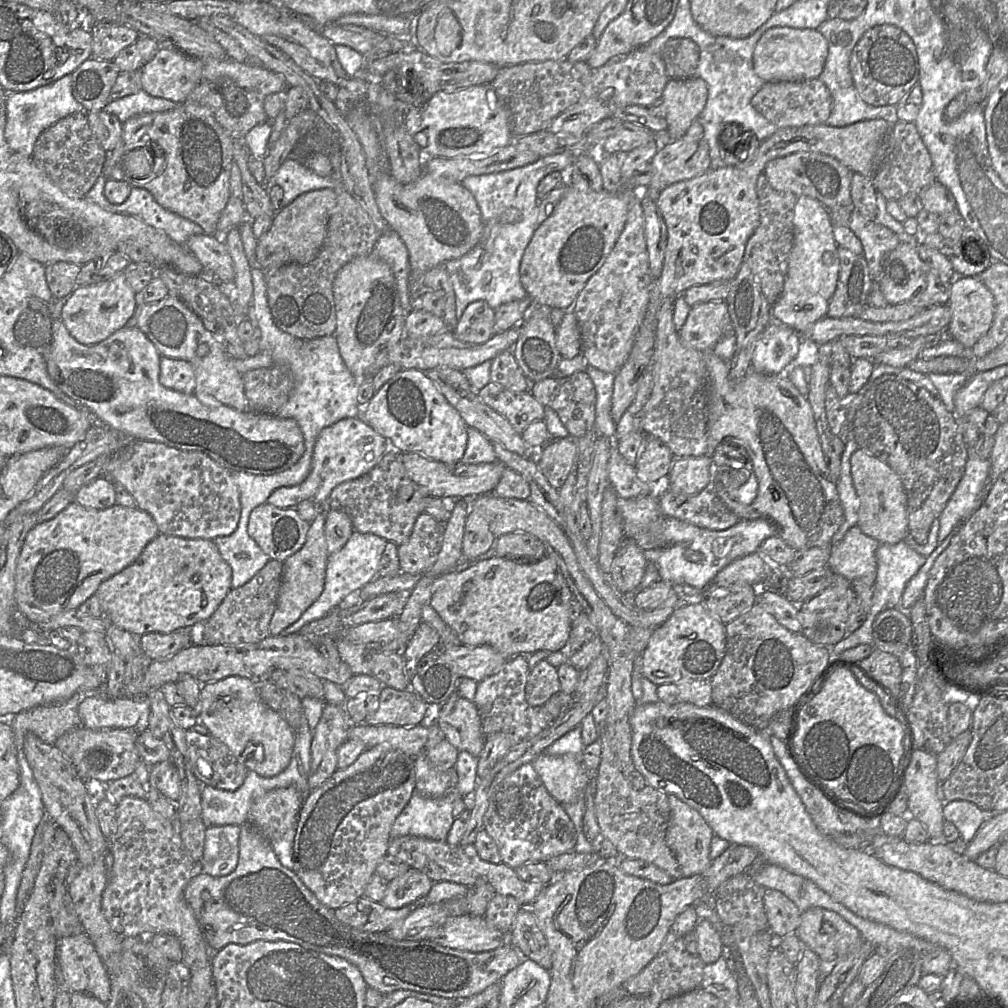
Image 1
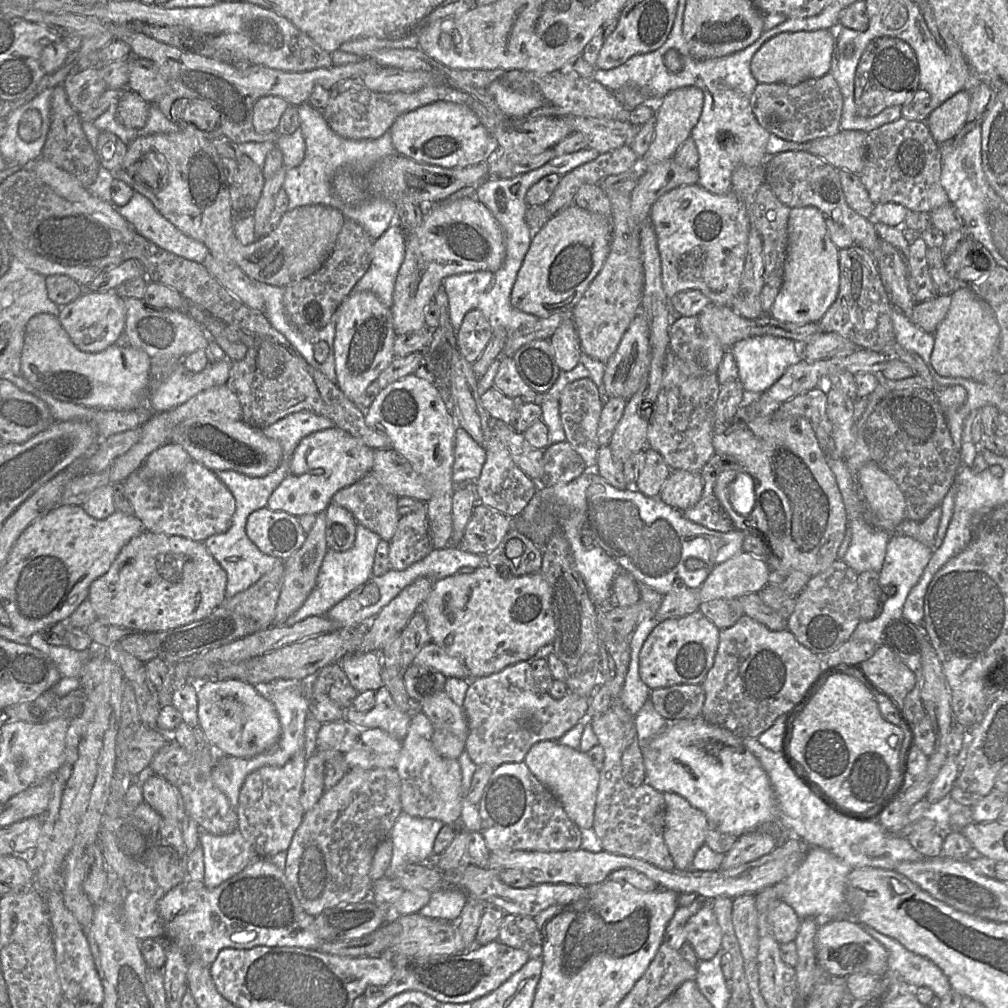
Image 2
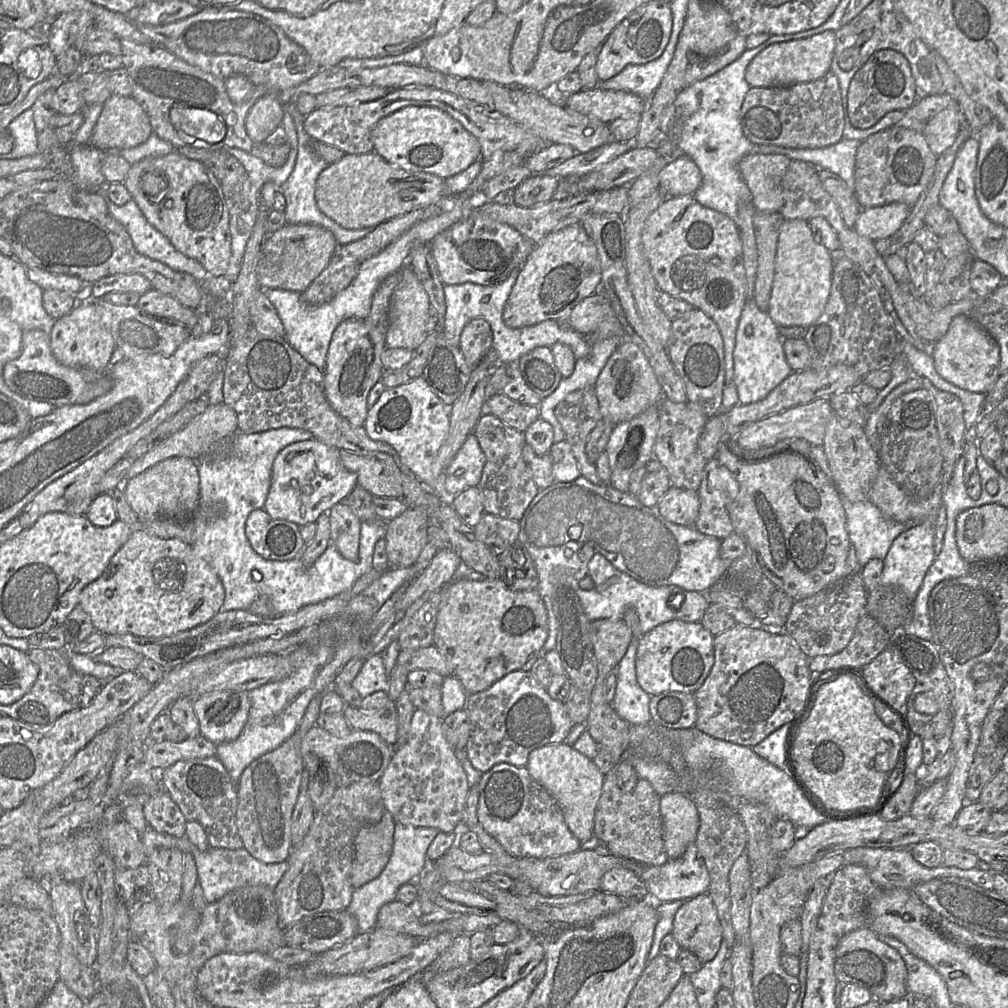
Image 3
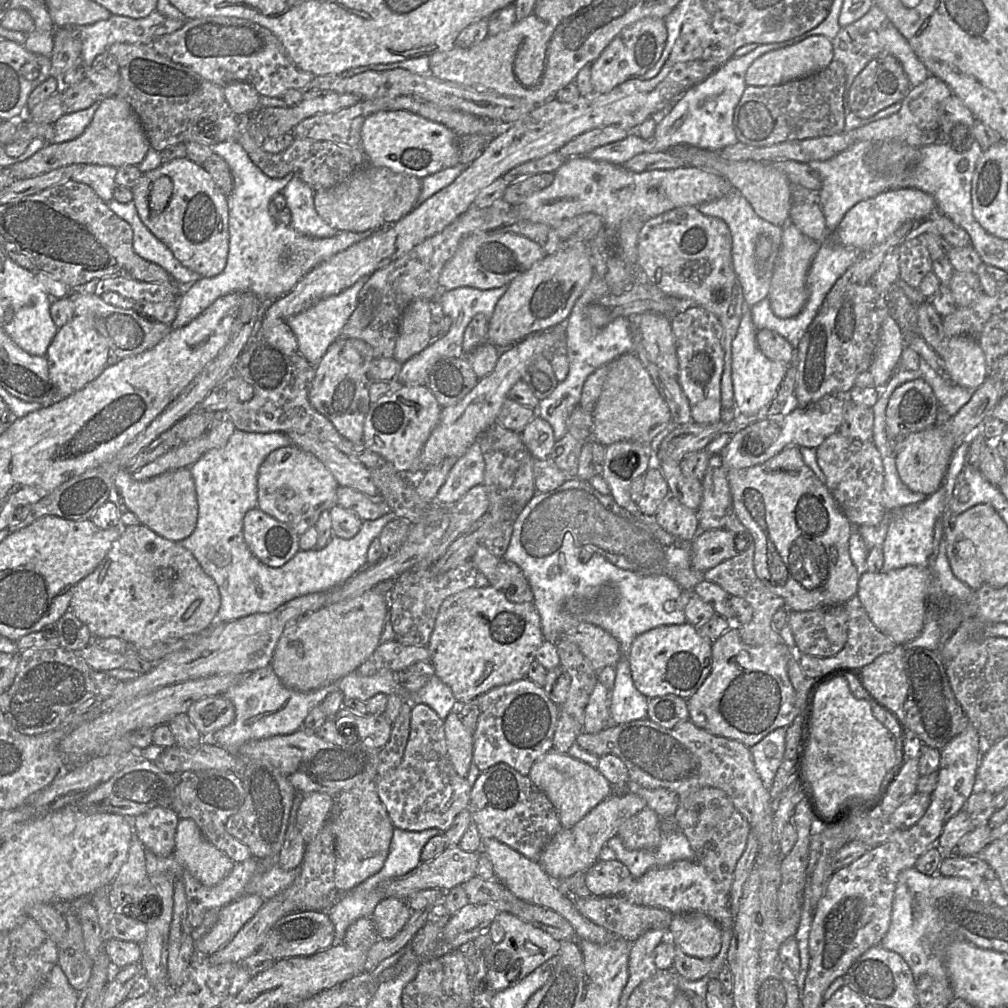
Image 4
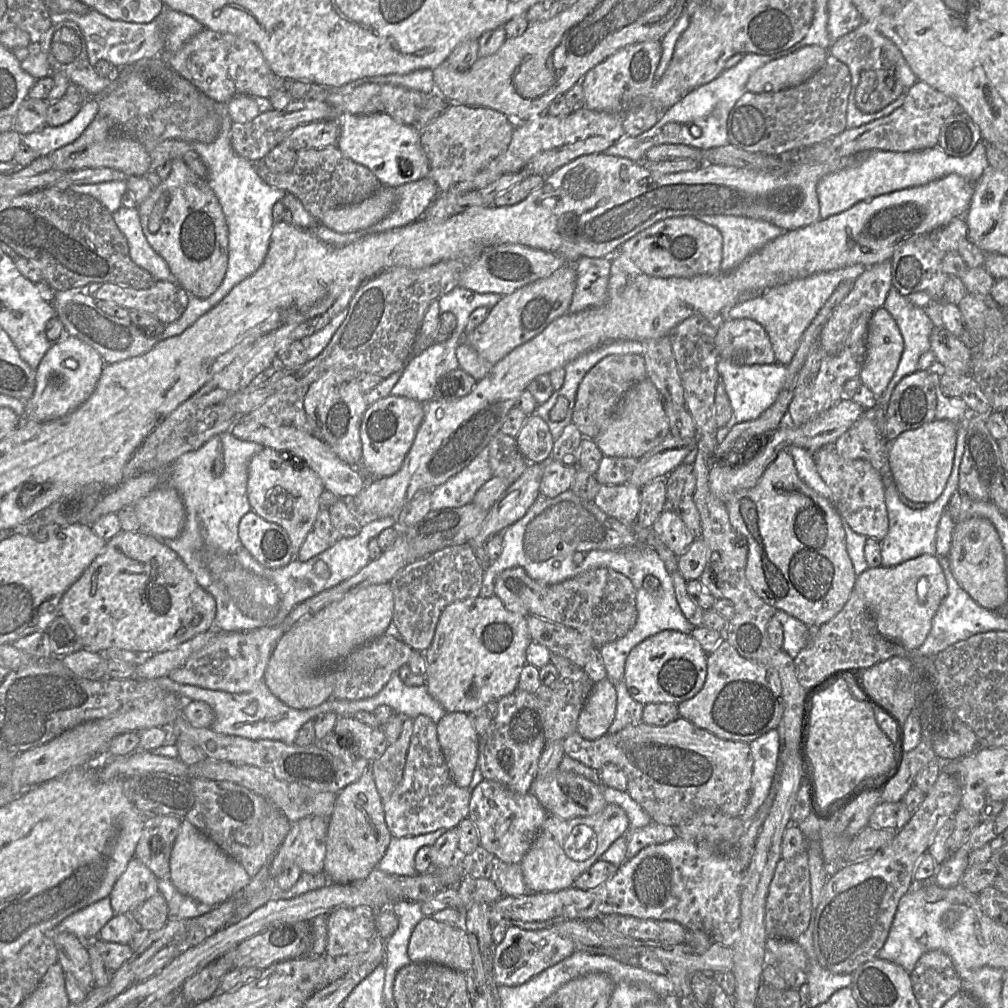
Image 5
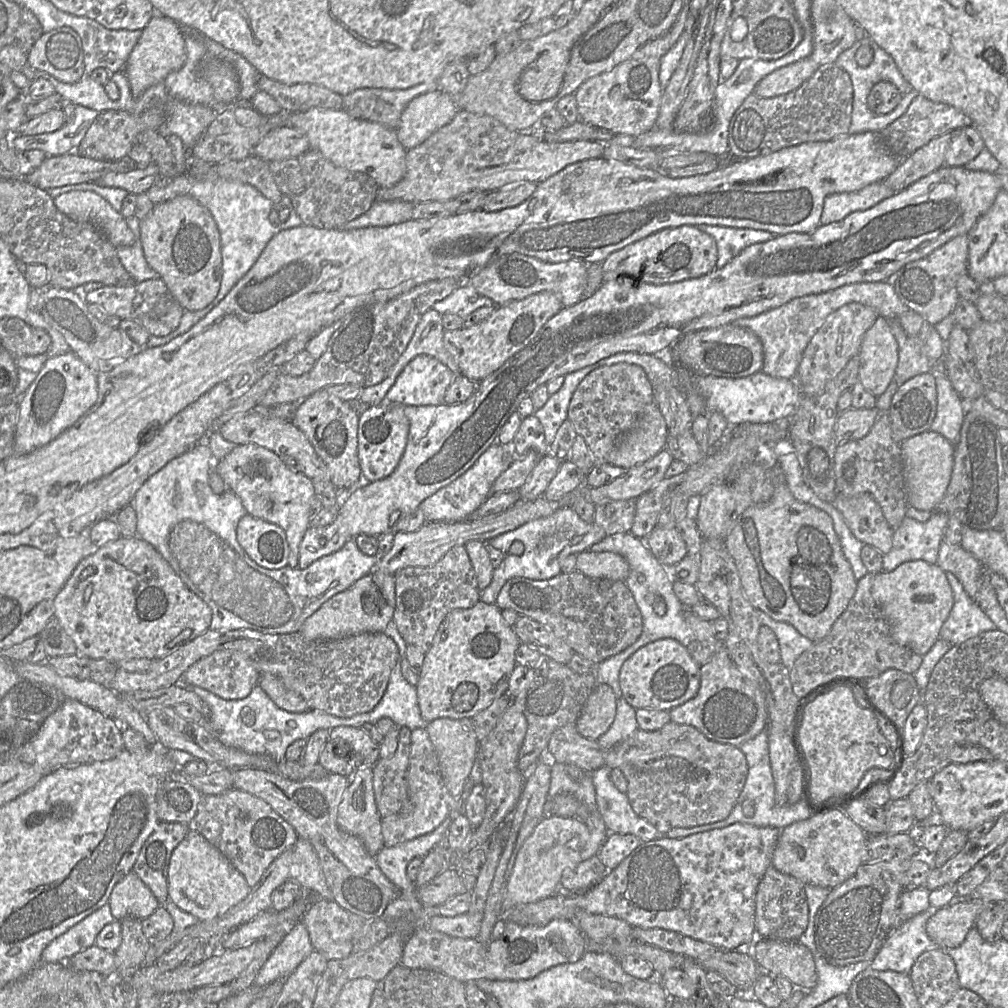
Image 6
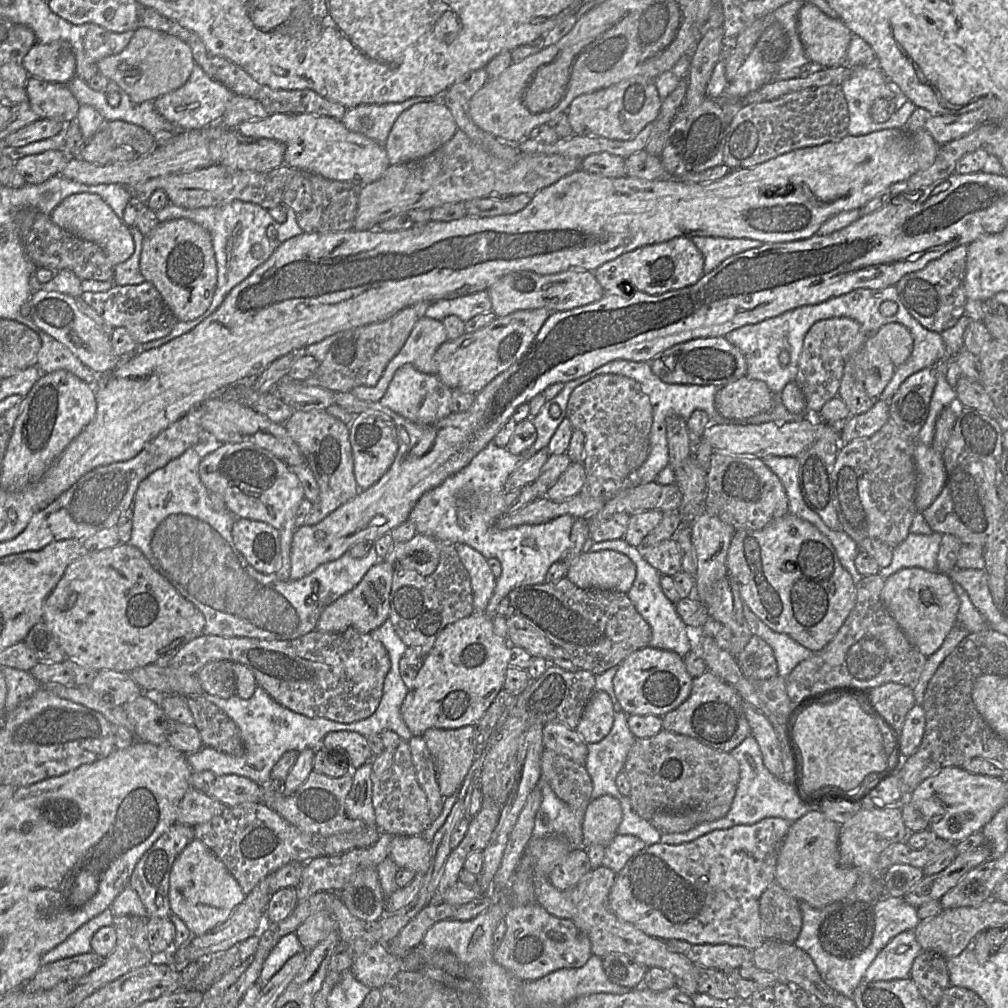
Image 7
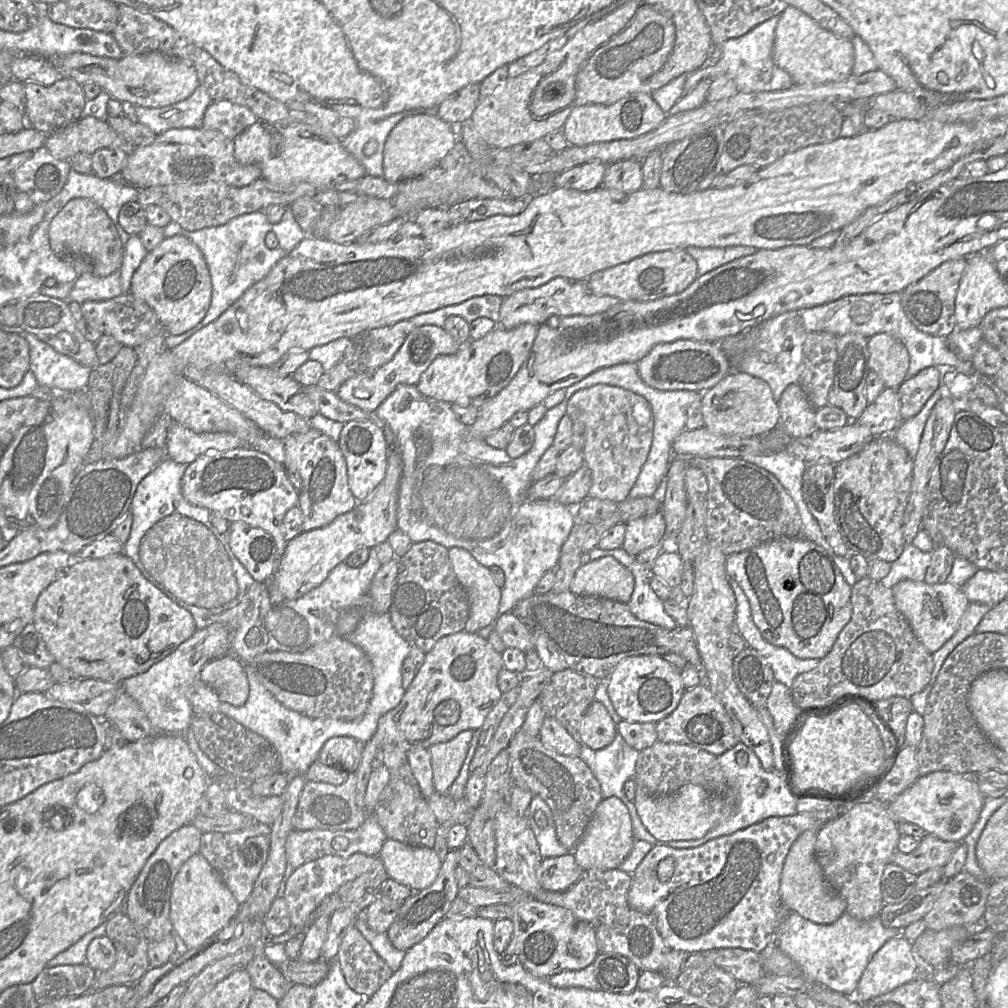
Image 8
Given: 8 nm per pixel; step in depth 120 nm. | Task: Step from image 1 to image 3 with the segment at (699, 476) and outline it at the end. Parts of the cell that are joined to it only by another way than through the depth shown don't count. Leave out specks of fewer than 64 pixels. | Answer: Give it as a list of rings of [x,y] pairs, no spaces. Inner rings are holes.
[[[670,486],[657,504],[660,515],[667,521],[694,526],[699,513],[698,491]]]

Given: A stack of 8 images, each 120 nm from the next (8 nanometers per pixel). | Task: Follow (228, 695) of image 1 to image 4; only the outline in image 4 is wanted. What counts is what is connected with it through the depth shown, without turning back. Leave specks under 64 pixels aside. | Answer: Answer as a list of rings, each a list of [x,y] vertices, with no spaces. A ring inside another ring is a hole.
[[[218,695],[195,702],[190,706],[187,715],[204,741],[234,721],[235,707],[229,699]]]

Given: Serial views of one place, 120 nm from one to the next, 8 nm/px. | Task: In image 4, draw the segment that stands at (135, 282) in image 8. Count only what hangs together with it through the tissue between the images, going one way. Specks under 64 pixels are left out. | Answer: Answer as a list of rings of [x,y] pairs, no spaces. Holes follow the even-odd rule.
[[[186,158],[172,160],[142,173],[131,192],[140,220],[170,249],[177,261],[199,278],[213,278],[222,273],[226,266],[229,243],[227,197],[201,166]],[[161,177],[168,177],[172,181],[172,195],[164,211],[151,216],[150,189]]]

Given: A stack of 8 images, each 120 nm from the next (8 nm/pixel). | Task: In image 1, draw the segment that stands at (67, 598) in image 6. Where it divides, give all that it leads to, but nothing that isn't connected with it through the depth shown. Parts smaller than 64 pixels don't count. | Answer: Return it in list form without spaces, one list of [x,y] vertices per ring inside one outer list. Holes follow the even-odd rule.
[[[159,533],[132,564],[104,580],[94,594],[100,602],[103,617],[110,624],[139,637],[151,632],[171,633],[179,629],[191,629],[204,623],[231,590],[231,580],[232,569],[213,540],[186,539]]]

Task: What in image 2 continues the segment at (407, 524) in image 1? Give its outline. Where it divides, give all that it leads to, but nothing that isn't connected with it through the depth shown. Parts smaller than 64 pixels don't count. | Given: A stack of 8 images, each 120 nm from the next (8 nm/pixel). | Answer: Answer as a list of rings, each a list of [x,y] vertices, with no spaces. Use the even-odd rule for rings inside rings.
[[[372,473],[340,489],[331,499],[332,504],[347,509],[358,524],[388,542],[394,536],[401,518],[397,501],[398,497],[385,490]]]

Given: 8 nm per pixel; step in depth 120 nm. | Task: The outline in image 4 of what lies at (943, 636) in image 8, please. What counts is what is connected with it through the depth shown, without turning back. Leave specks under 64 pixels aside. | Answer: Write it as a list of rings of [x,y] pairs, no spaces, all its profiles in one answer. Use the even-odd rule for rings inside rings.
[[[909,565],[888,572],[865,571],[859,577],[857,595],[872,623],[896,644],[905,644],[922,631],[931,579],[929,567]]]

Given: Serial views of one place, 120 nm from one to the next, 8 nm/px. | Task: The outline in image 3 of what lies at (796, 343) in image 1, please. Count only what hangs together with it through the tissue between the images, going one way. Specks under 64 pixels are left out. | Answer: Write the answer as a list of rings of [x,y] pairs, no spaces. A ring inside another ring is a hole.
[[[754,298],[746,300],[733,351],[733,382],[740,404],[747,405],[762,400],[792,373],[783,350],[784,339],[780,336],[778,328],[768,313],[757,306]]]

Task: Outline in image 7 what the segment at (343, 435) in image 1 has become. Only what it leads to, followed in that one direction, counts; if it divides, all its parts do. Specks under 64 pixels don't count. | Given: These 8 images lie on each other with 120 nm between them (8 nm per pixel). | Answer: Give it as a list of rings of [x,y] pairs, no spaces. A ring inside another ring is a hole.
[[[223,443],[202,457],[198,469],[201,482],[208,492],[223,497],[227,511],[236,519],[264,522],[275,528],[280,537],[281,566],[275,573],[281,581],[290,579],[290,549],[296,530],[295,516],[304,499],[303,488],[290,467],[269,451],[252,443]]]

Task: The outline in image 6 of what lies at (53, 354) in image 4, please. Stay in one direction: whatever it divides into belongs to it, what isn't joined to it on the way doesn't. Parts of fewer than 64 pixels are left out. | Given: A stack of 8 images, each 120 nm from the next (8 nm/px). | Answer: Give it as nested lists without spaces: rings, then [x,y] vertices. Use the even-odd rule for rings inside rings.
[[[73,352],[48,357],[36,378],[21,396],[13,454],[29,454],[57,438],[89,411],[96,403],[97,397],[97,374]]]

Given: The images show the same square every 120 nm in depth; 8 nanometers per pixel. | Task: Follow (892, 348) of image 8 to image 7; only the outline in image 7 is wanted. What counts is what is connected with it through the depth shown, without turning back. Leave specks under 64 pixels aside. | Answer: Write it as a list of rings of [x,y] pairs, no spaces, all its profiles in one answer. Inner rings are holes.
[[[896,322],[887,324],[873,336],[895,367],[903,364],[910,357],[913,350],[913,337],[904,325]]]

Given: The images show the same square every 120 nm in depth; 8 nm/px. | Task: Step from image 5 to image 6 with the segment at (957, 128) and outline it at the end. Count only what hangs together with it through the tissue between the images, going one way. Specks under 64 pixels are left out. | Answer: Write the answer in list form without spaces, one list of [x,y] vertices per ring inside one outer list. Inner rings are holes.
[[[971,124],[953,132],[945,155],[947,166],[964,166],[976,158],[984,149],[984,141],[978,130]]]

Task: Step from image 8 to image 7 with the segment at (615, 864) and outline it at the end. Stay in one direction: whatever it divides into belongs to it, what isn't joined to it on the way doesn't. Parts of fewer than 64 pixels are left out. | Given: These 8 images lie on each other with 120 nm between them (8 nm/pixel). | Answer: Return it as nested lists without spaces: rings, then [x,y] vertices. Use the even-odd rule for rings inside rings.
[[[610,795],[591,800],[586,808],[583,823],[583,848],[593,844],[606,847],[617,834],[622,820],[619,801]]]

